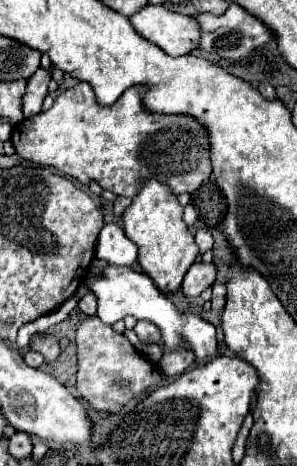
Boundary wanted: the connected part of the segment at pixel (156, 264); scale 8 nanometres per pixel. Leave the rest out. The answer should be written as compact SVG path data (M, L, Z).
M151 179L125 209L123 229L139 249L137 263L141 271L153 279L161 293L177 293L185 273L197 259L197 243L183 221L183 207L177 203L177 197L163 183Z

